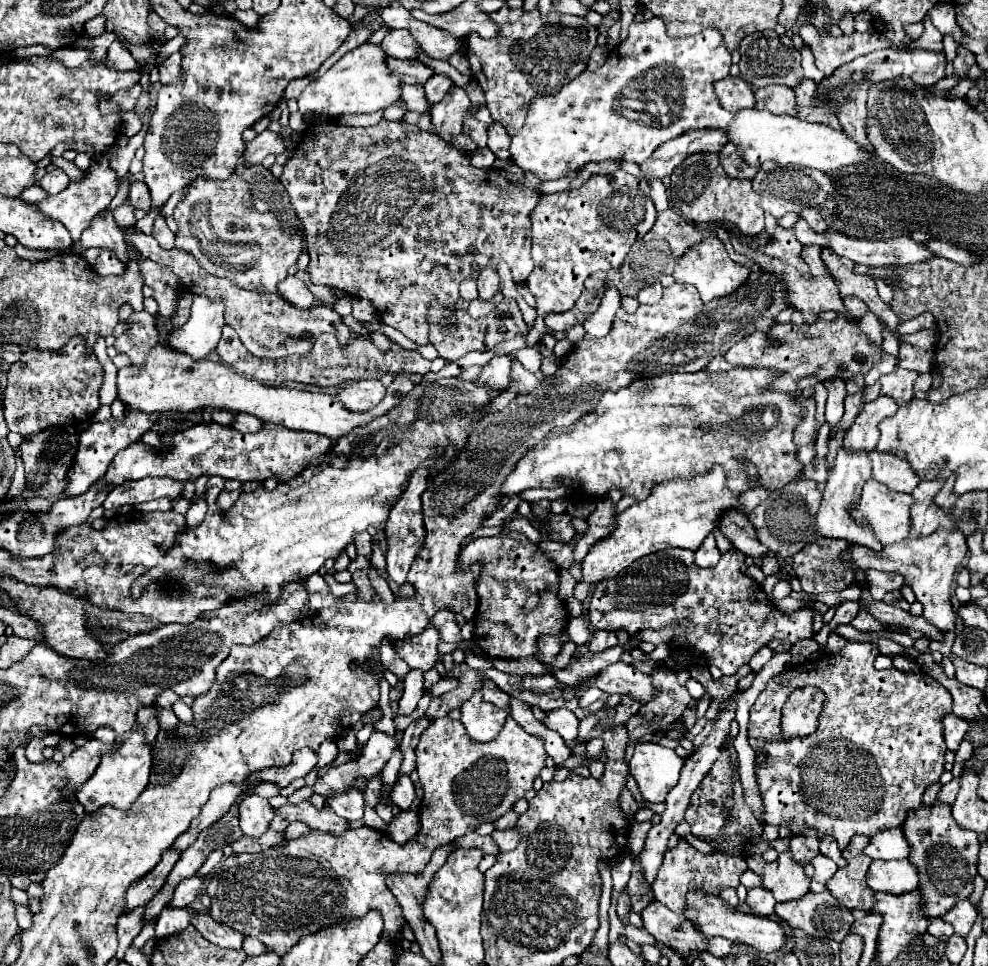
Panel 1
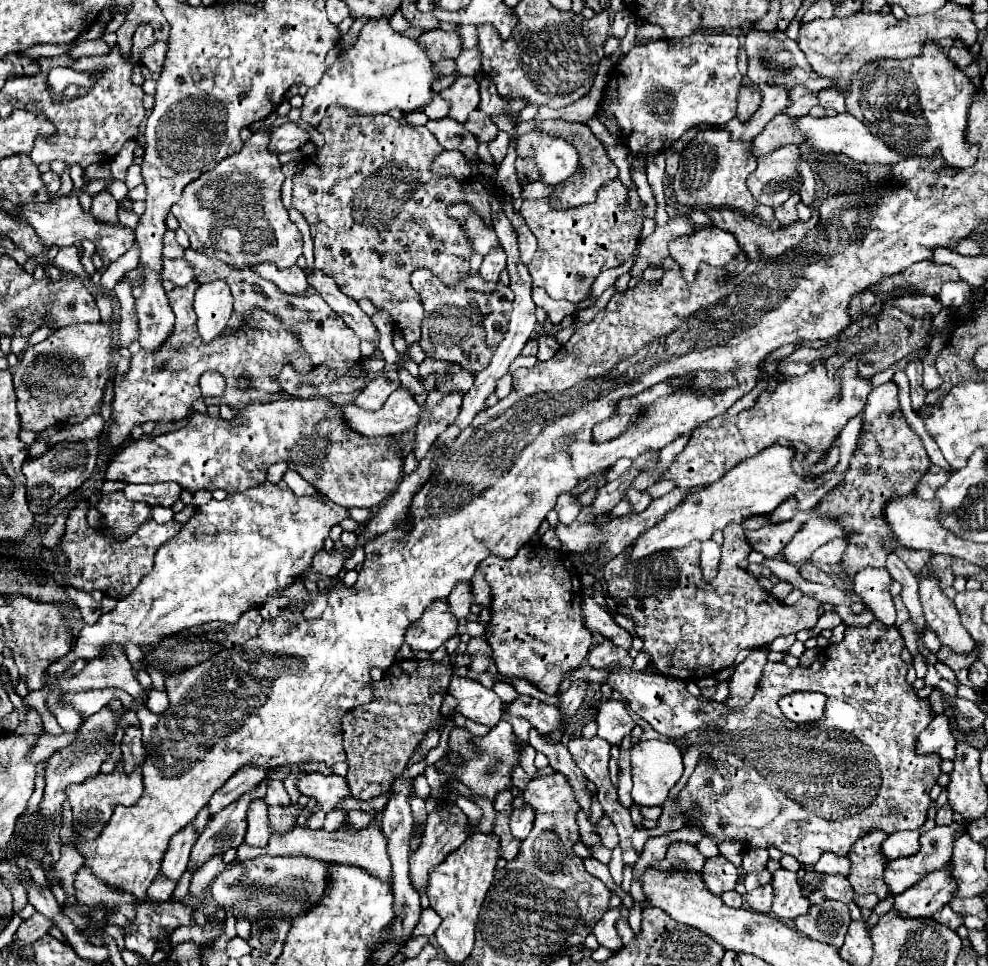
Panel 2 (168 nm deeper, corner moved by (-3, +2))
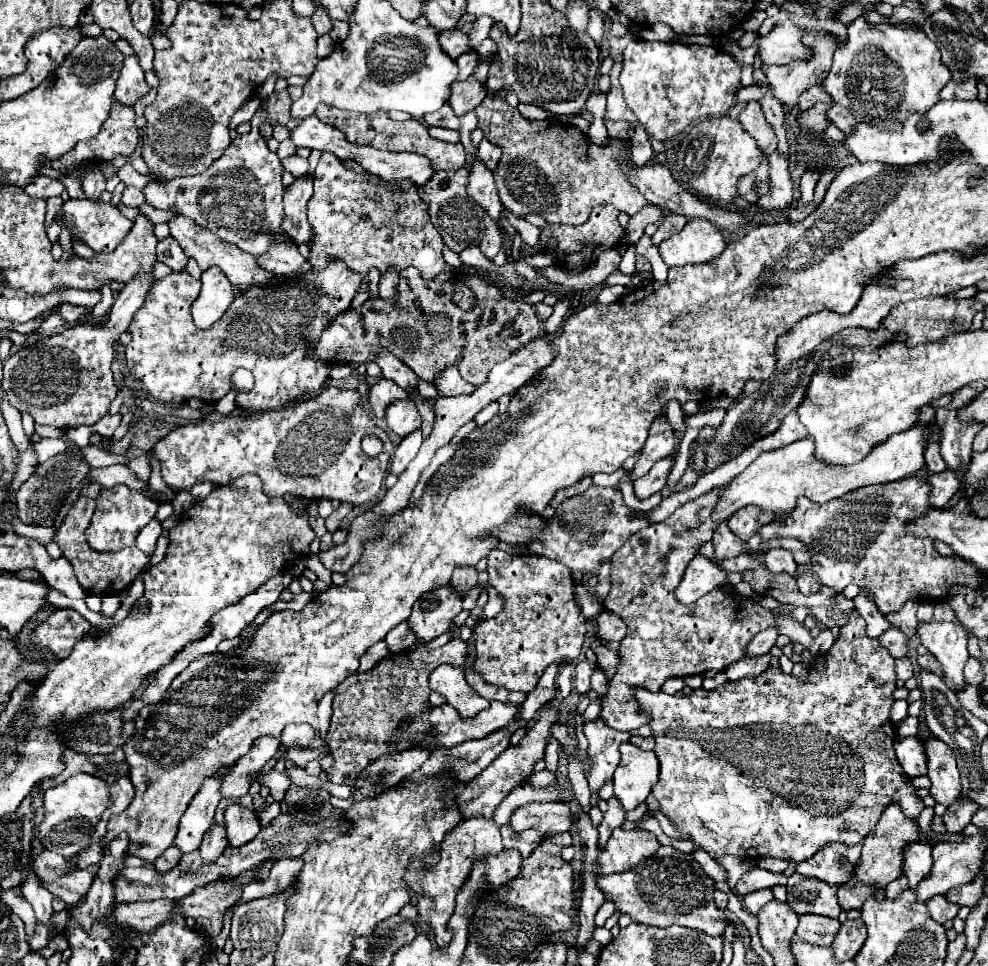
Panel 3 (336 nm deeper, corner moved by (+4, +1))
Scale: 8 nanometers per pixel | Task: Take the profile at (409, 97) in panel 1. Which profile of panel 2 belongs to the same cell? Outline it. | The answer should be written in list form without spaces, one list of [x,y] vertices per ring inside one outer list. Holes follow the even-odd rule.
[[[433,93],[433,101],[425,107],[423,113],[425,113],[429,119],[441,119],[441,117],[447,115],[447,111],[449,111],[449,103],[443,101],[437,93]]]

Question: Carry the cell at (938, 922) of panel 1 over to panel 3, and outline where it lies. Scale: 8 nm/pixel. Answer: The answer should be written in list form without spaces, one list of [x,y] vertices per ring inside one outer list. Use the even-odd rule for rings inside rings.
[[[930,898],[928,910],[930,910],[930,914],[932,914],[932,918],[934,918],[936,922],[944,924],[946,920],[954,920],[954,918],[956,918],[960,906],[948,902],[946,898]]]

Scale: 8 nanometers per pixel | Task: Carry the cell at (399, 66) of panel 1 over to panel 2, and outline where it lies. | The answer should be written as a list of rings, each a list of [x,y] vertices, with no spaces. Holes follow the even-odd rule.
[[[439,61],[439,63],[435,63],[435,67],[433,67],[433,73],[435,73],[435,77],[437,79],[433,79],[433,87],[435,87],[435,91],[441,91],[441,89],[445,89],[449,83],[453,83],[455,81],[455,61]]]

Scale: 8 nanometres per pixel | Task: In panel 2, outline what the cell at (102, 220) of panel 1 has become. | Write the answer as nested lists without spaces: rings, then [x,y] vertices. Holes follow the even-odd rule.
[[[101,191],[99,195],[93,197],[93,207],[91,213],[99,223],[109,223],[109,225],[117,225],[119,217],[117,217],[117,209],[119,203],[113,199],[113,195],[109,191]]]

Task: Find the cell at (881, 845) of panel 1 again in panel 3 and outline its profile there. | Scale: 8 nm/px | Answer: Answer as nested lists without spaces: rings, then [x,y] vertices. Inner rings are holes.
[[[910,844],[904,850],[904,876],[910,882],[910,888],[916,890],[918,882],[922,882],[922,878],[926,878],[926,874],[930,874],[932,870],[932,856],[930,856],[930,846],[928,844]]]

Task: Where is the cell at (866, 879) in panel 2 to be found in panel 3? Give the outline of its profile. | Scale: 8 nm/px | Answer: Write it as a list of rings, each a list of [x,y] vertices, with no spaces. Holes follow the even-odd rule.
[[[890,804],[886,808],[886,812],[882,814],[880,822],[876,824],[874,832],[868,834],[862,840],[864,850],[862,850],[862,856],[860,856],[860,864],[854,870],[854,878],[860,880],[860,882],[880,884],[880,886],[886,886],[888,882],[896,880],[898,876],[902,876],[902,850],[910,842],[920,842],[920,826],[918,826],[918,820],[904,818],[902,808],[898,804]]]

